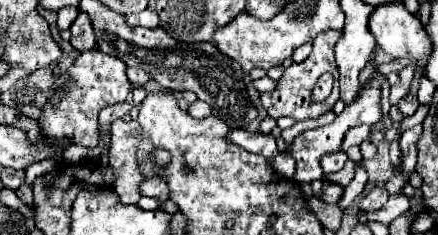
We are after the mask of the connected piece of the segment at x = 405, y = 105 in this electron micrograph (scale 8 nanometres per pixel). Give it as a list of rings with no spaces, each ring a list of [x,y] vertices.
[[[416,72],[416,74],[414,74],[414,80],[412,80],[412,84],[410,84],[410,88],[408,88],[408,94],[406,94],[398,104],[396,104],[404,116],[412,116],[412,114],[416,112],[416,108],[418,108],[416,92],[418,92],[420,78],[422,78],[422,74],[420,74],[420,72]]]

